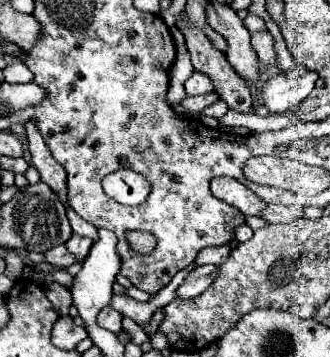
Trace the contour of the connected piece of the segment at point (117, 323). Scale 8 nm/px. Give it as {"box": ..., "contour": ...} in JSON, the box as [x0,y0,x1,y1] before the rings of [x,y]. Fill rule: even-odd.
{"box":[97,305,121,333],"contour":[[[109,305],[99,311],[97,323],[99,323],[99,327],[103,327],[107,331],[113,331],[113,333],[121,331],[121,315],[113,307],[109,307]]]}

